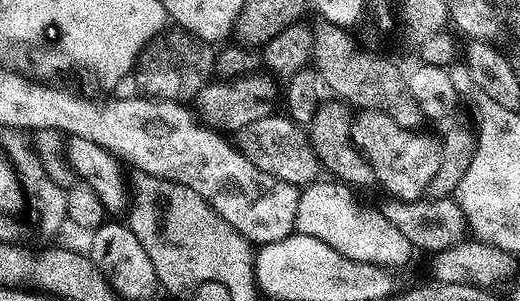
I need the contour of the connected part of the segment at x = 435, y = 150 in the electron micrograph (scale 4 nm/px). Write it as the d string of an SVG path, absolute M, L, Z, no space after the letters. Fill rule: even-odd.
M374 108L357 113L354 135L379 185L382 183L399 200L423 199L440 167L442 144L438 136L429 136L426 130L401 128L388 114Z

